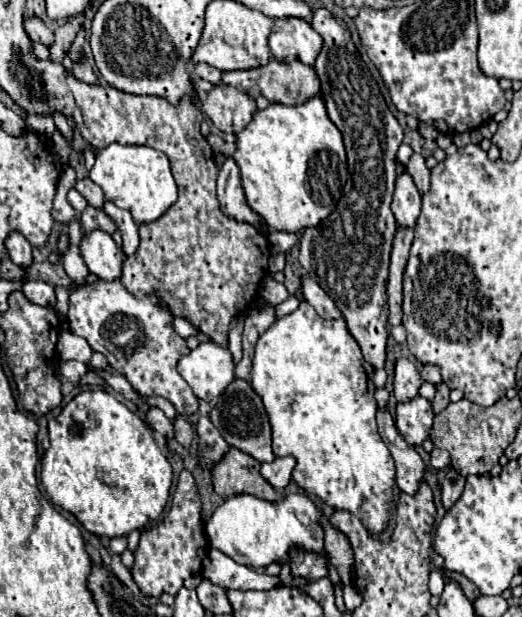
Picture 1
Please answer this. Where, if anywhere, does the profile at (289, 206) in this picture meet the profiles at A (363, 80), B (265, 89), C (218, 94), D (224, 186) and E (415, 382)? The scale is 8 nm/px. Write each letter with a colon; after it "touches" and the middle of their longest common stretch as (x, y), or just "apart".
A: touches (346, 163)
B: touches (298, 104)
C: touches (248, 124)
D: touches (244, 191)
E: apart

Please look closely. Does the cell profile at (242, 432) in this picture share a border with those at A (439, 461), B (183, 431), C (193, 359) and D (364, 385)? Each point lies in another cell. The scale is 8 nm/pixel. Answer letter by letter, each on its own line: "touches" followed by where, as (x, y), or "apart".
A: apart
B: apart
C: touches (224, 390)
D: touches (267, 416)

